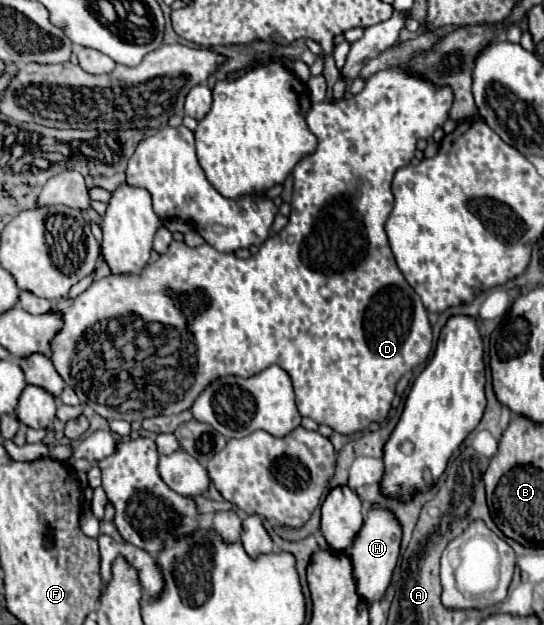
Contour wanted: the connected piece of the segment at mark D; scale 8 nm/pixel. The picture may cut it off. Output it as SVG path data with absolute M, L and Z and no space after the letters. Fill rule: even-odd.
M385 69L375 75L371 75L365 83L365 89L351 99L343 101L323 101L315 103L307 115L307 125L311 133L319 139L317 151L303 161L297 163L293 169L295 187L293 187L293 201L291 201L291 215L289 225L281 229L277 235L269 237L255 255L249 259L241 259L233 253L219 253L211 245L203 243L199 247L187 247L183 241L171 241L169 251L163 253L155 263L149 263L141 275L109 275L99 281L93 281L87 291L83 291L77 299L73 299L69 305L61 299L53 307L53 311L59 311L63 315L63 329L57 333L57 337L51 343L53 351L53 365L57 373L63 377L63 381L77 393L81 403L91 407L97 415L105 419L123 419L123 421L143 421L147 417L157 415L177 415L181 411L191 409L193 401L201 395L201 391L213 383L217 377L235 375L235 377L253 377L261 373L263 369L271 365L279 365L287 371L287 375L293 381L295 397L297 397L297 409L301 417L311 417L319 425L329 425L333 431L343 435L353 435L365 431L373 421L381 423L391 409L391 401L395 397L395 385L397 381L411 371L415 365L427 359L431 351L431 325L427 319L427 311L417 297L417 293L409 287L401 271L397 269L397 263L393 259L393 253L387 243L387 235L383 231L383 225L393 209L393 193L391 193L391 181L399 167L409 165L409 161L415 155L417 141L423 137L431 137L437 127L441 127L447 121L447 113L453 103L453 93L449 87L435 89L429 81L417 79L405 69ZM371 305L371 323L367 333L365 315Z

